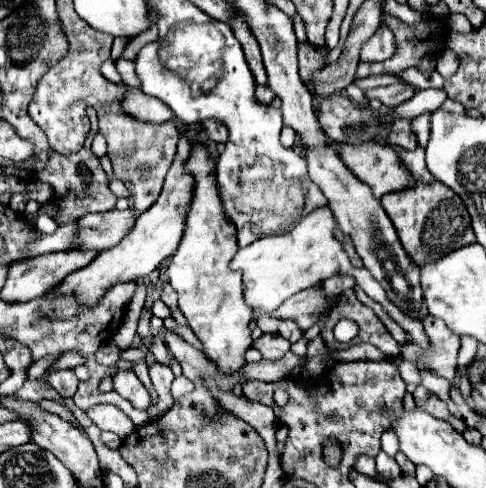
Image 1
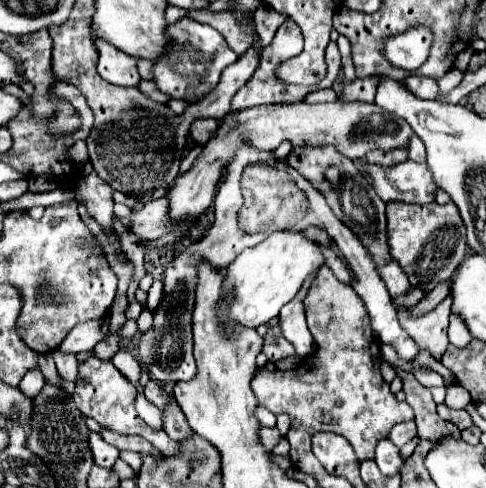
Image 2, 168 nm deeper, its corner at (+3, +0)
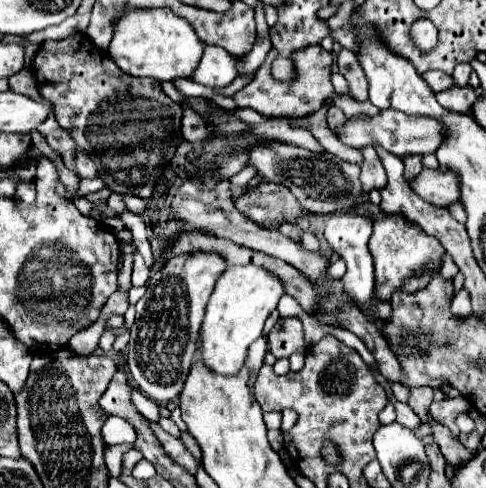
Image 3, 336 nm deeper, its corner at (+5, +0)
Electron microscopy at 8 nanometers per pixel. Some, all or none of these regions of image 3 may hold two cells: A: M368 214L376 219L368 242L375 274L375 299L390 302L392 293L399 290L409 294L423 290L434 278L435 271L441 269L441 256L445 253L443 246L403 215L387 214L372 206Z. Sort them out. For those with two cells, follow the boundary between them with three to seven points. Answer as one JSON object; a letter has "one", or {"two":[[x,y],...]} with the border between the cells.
{"A":"one"}

